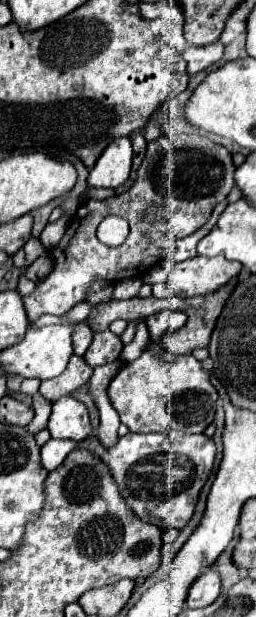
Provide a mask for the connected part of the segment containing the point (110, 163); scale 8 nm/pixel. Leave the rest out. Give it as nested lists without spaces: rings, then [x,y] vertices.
[[[131,138],[113,140],[107,146],[107,152],[99,156],[99,164],[89,172],[87,184],[91,188],[119,188],[129,180],[133,162],[133,142]]]

